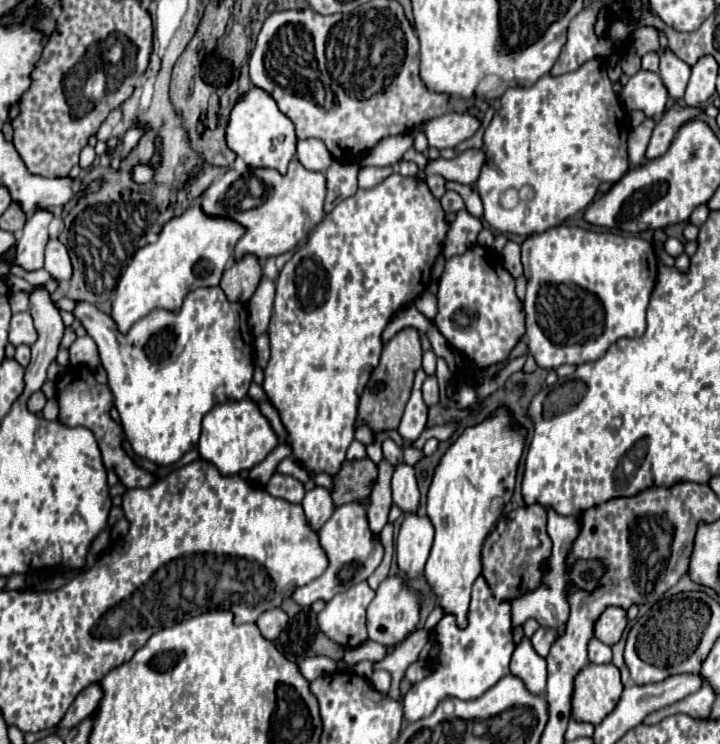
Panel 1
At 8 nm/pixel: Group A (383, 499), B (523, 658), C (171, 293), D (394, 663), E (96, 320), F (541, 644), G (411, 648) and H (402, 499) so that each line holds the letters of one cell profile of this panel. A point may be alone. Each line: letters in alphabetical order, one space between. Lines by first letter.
A
B
C
D G
E
F
H

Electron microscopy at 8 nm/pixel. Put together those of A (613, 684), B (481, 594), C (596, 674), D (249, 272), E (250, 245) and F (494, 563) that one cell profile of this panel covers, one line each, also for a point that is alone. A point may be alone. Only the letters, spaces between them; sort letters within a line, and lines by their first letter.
A C
B
D
E
F

